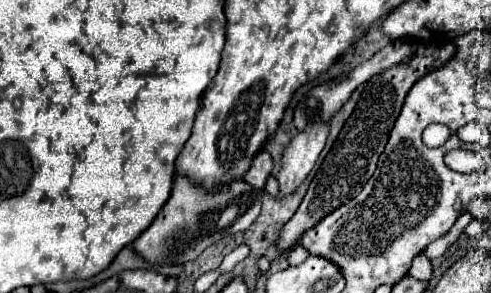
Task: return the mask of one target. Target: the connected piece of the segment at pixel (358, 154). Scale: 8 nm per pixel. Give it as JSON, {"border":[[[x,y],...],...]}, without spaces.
{"border":[[[453,42],[445,44],[445,46],[437,46],[437,44],[419,46],[415,58],[409,64],[397,64],[397,66],[373,76],[373,80],[369,80],[365,84],[361,100],[357,102],[353,114],[345,122],[331,152],[325,156],[319,172],[311,180],[301,206],[297,208],[293,218],[281,228],[279,238],[277,238],[277,248],[281,252],[289,252],[293,246],[299,244],[301,236],[307,230],[311,230],[327,214],[337,210],[341,204],[353,200],[361,192],[361,188],[367,184],[367,180],[373,176],[373,172],[377,168],[379,154],[383,152],[383,148],[387,144],[387,136],[401,112],[403,100],[405,100],[407,92],[411,90],[411,86],[425,74],[445,66],[455,56],[455,52],[457,52],[457,46]]]}

